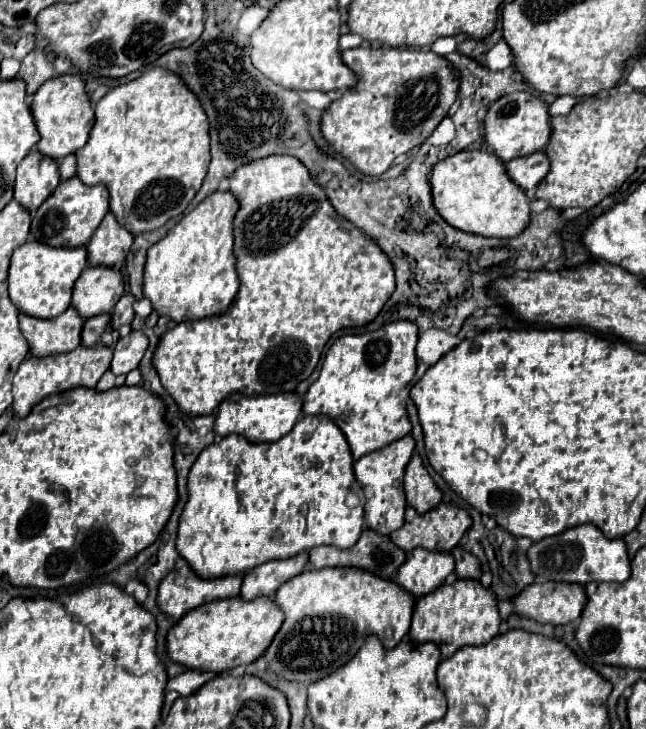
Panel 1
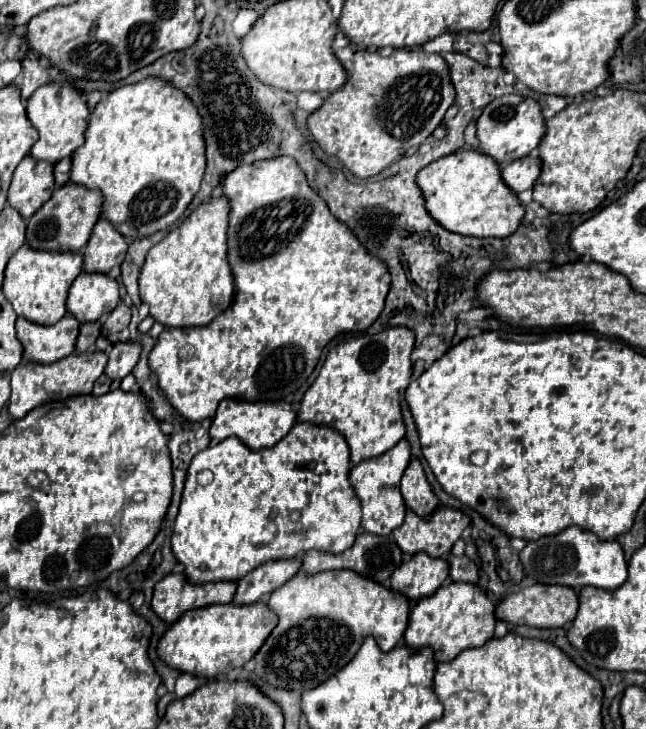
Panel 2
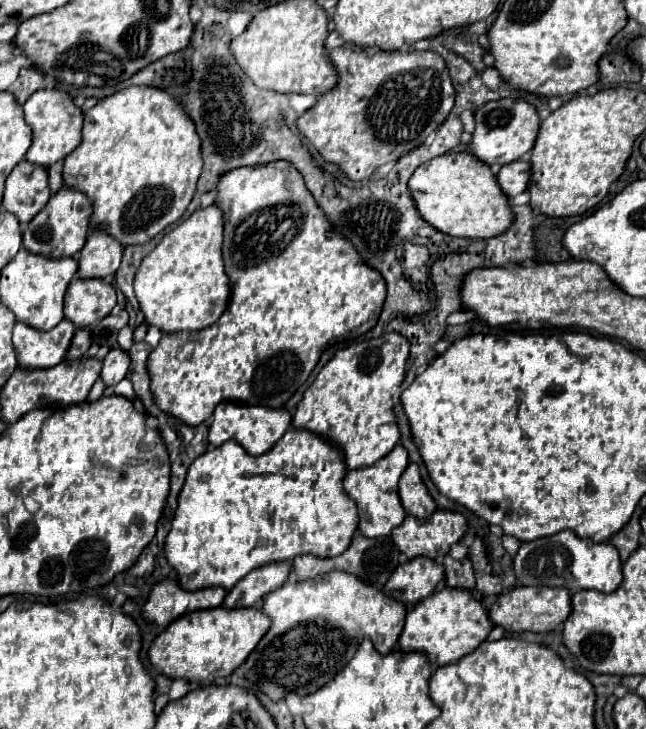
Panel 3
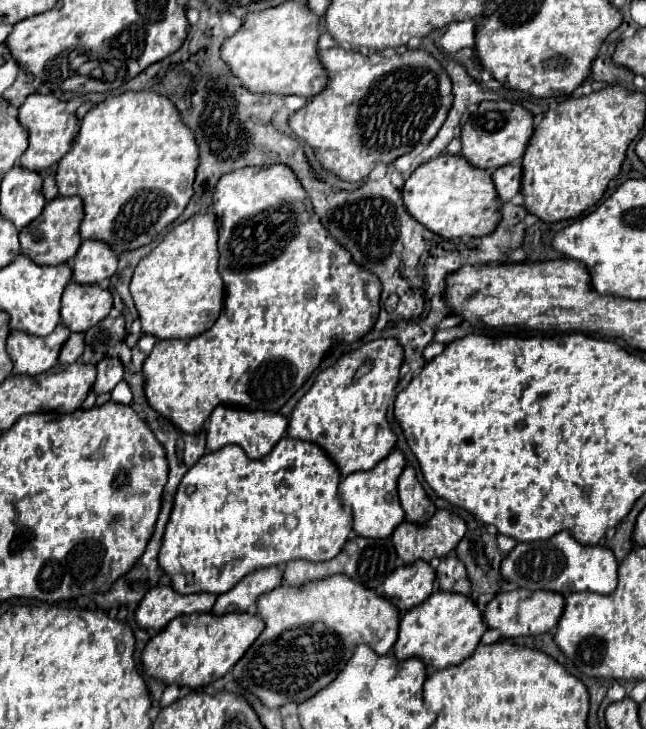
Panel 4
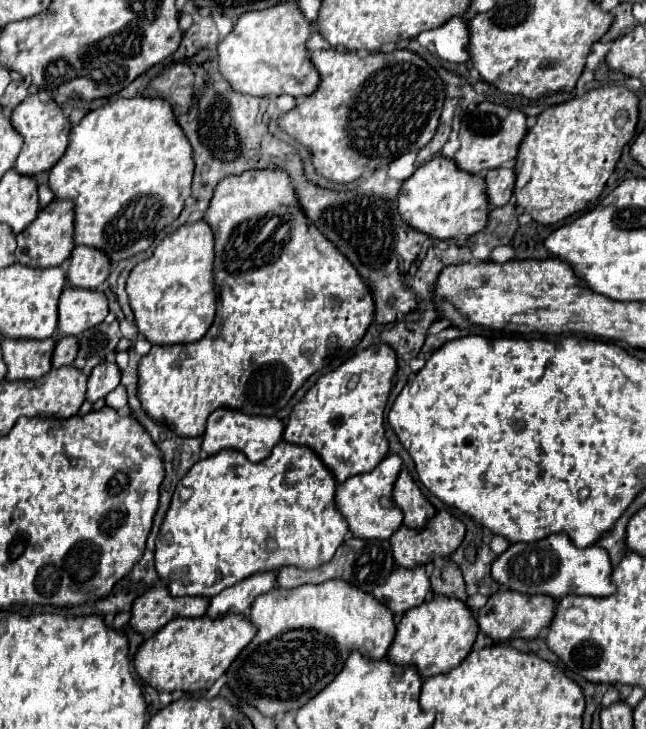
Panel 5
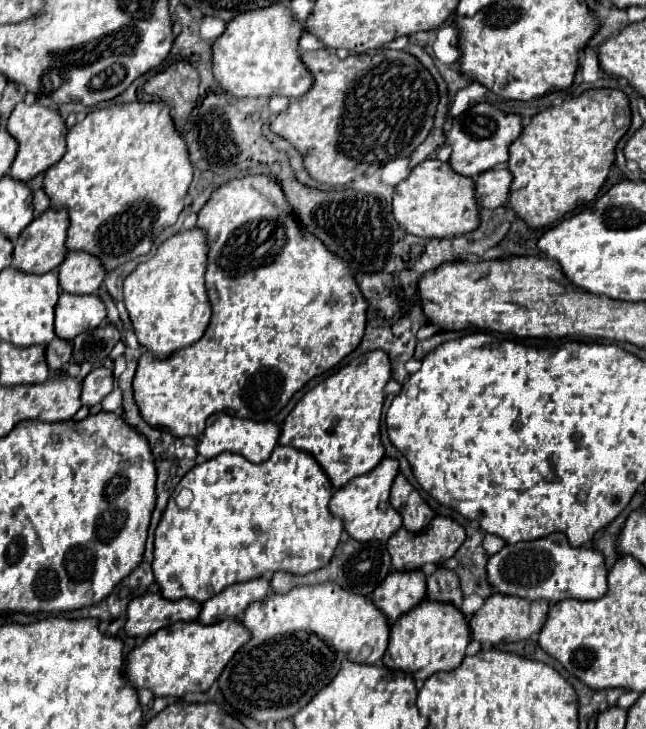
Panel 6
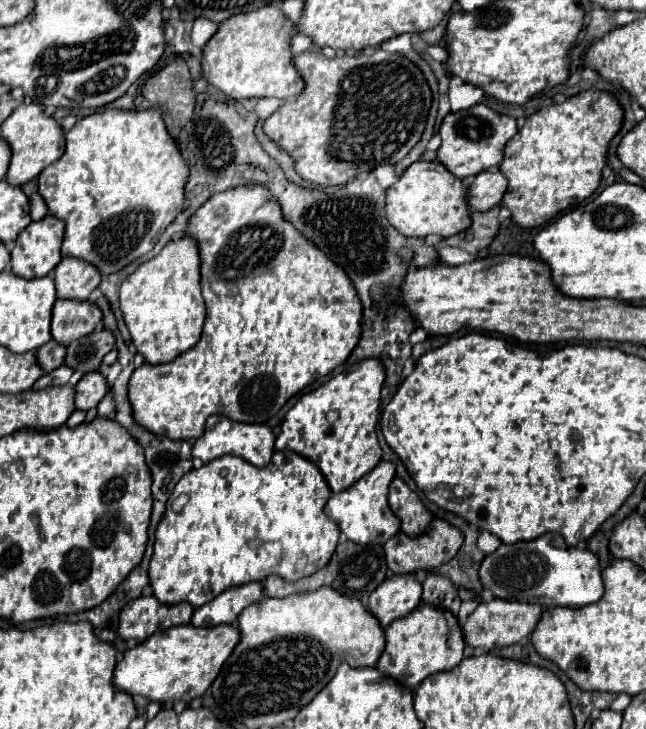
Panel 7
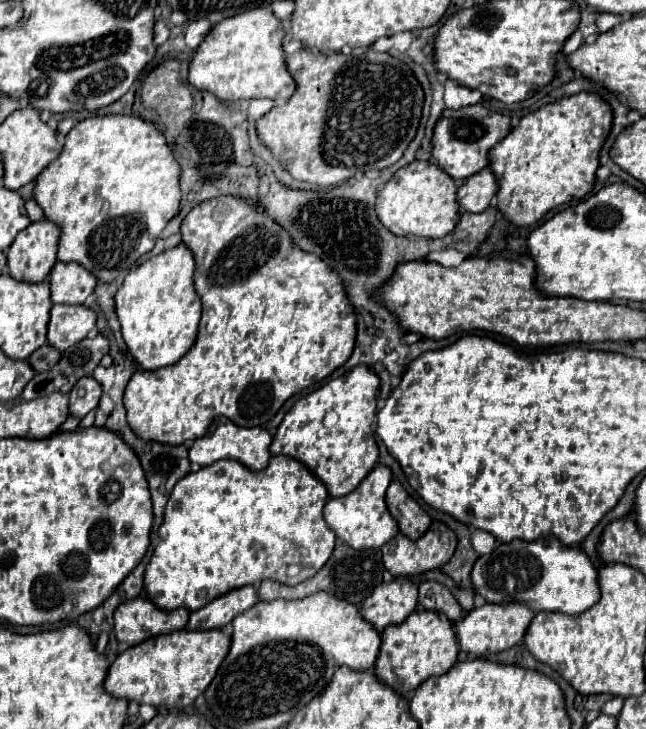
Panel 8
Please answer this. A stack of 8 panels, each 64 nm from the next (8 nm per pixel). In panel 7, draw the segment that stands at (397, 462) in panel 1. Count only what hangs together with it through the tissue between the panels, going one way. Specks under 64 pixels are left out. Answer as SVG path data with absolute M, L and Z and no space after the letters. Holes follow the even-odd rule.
M380 462L372 472L362 476L354 486L344 492L332 494L326 502L324 512L332 522L338 524L340 532L356 544L384 544L400 530L400 520L388 506L388 486L394 478L394 464Z

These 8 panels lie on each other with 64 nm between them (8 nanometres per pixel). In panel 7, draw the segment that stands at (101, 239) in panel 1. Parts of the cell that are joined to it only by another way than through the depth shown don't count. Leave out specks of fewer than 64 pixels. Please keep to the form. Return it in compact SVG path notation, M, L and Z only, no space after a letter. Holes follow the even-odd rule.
M62 258L52 274L56 296L62 300L88 300L100 284L100 272L92 264L76 258Z

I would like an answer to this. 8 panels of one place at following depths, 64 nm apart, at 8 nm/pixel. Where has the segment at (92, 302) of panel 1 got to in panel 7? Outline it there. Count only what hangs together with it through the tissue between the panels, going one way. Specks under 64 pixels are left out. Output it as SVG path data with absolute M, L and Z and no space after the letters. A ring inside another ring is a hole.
M56 300L52 310L52 340L68 346L80 336L88 336L102 320L102 312L92 302Z

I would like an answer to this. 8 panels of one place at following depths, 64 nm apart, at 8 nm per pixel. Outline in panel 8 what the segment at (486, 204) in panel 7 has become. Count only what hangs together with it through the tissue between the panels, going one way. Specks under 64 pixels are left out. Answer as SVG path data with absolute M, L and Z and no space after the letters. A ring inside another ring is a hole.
M490 168L480 170L478 174L466 178L462 186L458 186L458 204L466 212L482 212L490 206L496 194L496 178Z

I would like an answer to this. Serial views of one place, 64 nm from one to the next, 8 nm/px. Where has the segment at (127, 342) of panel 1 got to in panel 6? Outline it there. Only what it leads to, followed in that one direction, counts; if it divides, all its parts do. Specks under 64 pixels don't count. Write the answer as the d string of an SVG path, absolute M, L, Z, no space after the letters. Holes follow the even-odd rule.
M94 368L84 380L82 380L82 404L84 406L96 406L102 402L102 398L114 388L112 370L108 368Z

